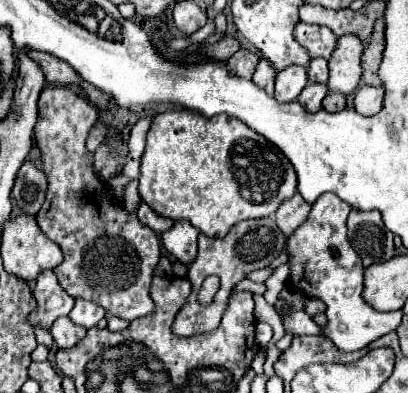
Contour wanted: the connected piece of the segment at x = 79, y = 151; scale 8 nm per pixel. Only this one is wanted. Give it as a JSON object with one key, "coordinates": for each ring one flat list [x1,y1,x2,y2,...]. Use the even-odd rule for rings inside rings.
{"coordinates":[[44,87,38,99,38,121,34,127,34,137,42,151,44,173,48,179,46,201,36,215,40,229,60,245,64,261,54,269,58,283,72,297,84,297,98,303,108,313,134,321,152,313,154,305,148,297,152,271,160,259,160,241,152,229,140,223,136,213,128,215,124,207,106,199,106,183,98,179,92,169,92,155,86,155,86,137,92,125,98,121,98,111,82,95,76,95,68,87]]}

